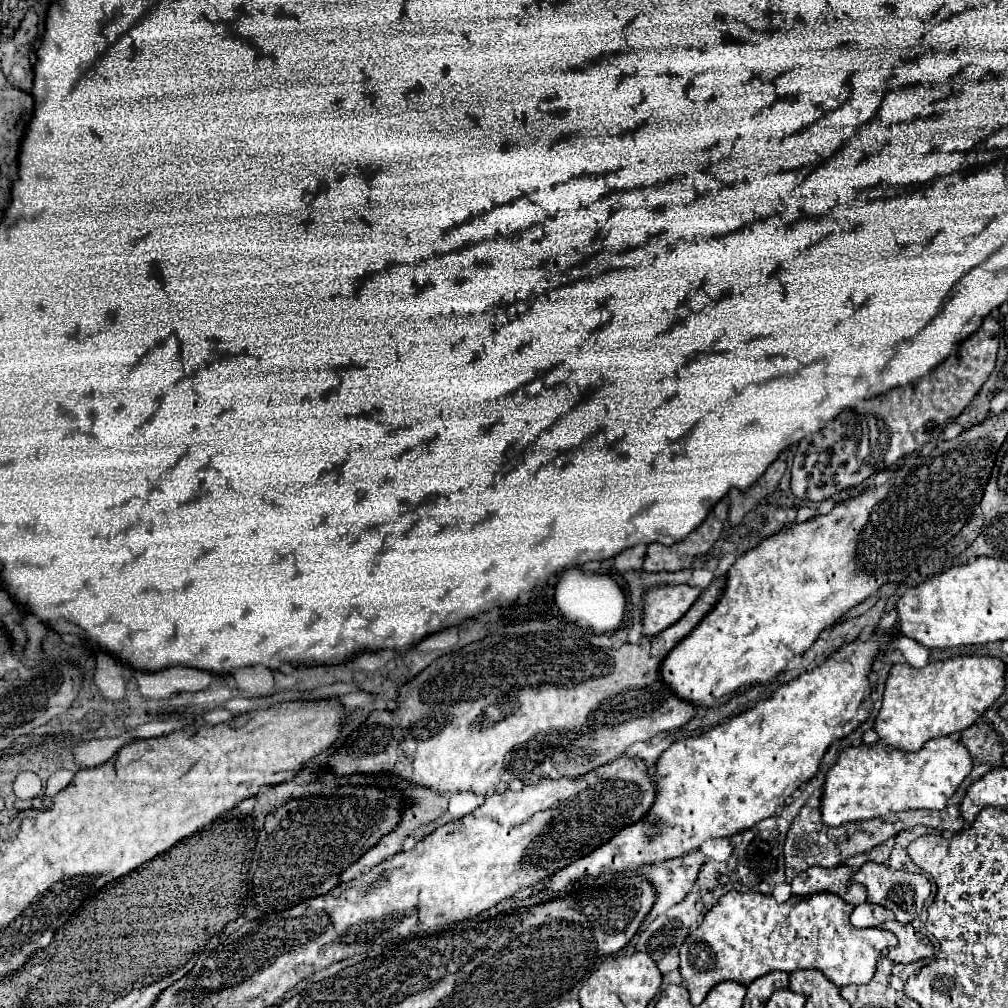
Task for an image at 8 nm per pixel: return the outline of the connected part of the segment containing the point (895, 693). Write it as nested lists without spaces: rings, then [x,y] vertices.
[[[959,656],[931,662],[925,668],[895,664],[891,668],[883,708],[875,718],[879,738],[905,752],[917,752],[931,738],[967,730],[1005,692],[1005,662],[991,656]]]

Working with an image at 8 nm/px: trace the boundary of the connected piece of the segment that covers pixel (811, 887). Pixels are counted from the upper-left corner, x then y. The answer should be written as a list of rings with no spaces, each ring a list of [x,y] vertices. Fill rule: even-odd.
[[[813,866],[805,872],[801,872],[793,882],[793,894],[795,896],[811,896],[816,892],[831,892],[841,896],[847,888],[847,884],[853,878],[853,868],[849,866],[837,866],[837,868],[819,868]]]

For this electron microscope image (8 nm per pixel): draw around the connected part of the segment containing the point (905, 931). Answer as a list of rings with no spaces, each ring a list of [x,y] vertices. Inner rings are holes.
[[[889,920],[881,924],[883,930],[889,930],[897,936],[899,944],[895,948],[887,948],[883,956],[887,956],[895,964],[911,964],[917,960],[923,960],[933,954],[933,946],[927,936],[921,932],[915,932],[911,924],[901,924],[897,920]]]

